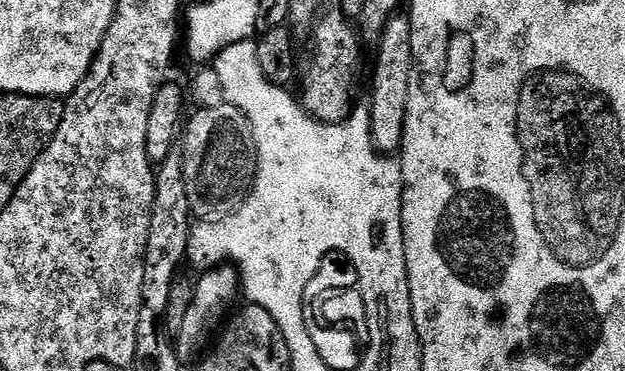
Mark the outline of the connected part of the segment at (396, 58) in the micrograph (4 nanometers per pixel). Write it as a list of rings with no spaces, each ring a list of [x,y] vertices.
[[[405,16],[394,17],[380,36],[381,51],[377,54],[377,71],[373,74],[373,102],[371,117],[373,119],[373,144],[381,152],[393,152],[400,147],[405,133],[405,109],[411,89],[411,78],[415,70],[413,57],[413,29]]]

